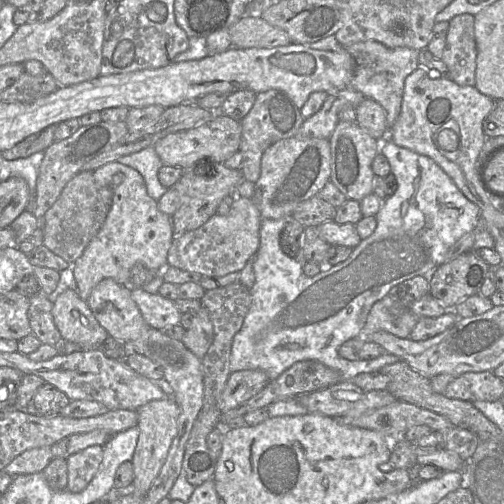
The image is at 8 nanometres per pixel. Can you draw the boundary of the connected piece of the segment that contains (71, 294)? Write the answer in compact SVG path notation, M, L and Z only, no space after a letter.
M66 290L57 297L52 315L63 342L77 344L81 351L99 349L108 337L76 290Z

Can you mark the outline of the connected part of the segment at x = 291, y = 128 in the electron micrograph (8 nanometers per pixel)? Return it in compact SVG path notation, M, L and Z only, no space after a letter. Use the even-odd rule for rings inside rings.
M270 89L256 93L254 105L240 121L242 127L239 152L242 155L240 171L249 182L255 183L261 173L261 158L264 151L275 142L297 136L303 123L300 109L284 92Z

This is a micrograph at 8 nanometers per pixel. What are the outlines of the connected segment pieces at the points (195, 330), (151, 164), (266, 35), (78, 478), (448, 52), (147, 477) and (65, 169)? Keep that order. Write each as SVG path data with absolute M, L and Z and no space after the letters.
M202 306L192 317L191 326L186 329L182 342L188 350L202 360L212 341L212 322L208 311Z
M153 146L139 152L121 156L117 162L137 170L143 177L148 195L158 201L167 191L158 177L160 168L164 165Z
M244 15L229 28L229 32L231 36L231 45L235 48L273 48L293 43L284 30L269 24L262 17Z
M93 445L67 458L67 490L82 492L92 481L103 459L103 447Z
M456 15L449 21L441 58L449 70L450 79L461 86L475 86L476 58L474 15Z
M168 394L166 397L153 400L137 410L139 437L132 458L134 467L133 493L145 496L154 480L159 475L177 433L179 406Z
M126 121L107 122L81 126L67 139L54 141L46 150L44 160L40 166L40 172L36 184L34 215L43 218L49 208L59 198L66 184L77 174L83 171L84 166L100 154L117 146L127 135Z

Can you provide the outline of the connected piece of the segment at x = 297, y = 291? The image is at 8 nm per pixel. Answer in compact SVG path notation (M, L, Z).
M389 138L378 141L378 152L387 158L398 188L392 196L383 200L375 217L377 225L374 232L362 239L346 260L333 266L320 265L320 272L308 277L303 272L301 262L287 256L280 246L280 234L289 218L262 220L259 248L253 262L255 283L250 289L251 306L241 329L233 337L231 373L261 370L267 374L269 381L273 381L293 364L313 360L337 371L342 380L351 380L361 373L379 372L384 366L402 361L388 353L371 360L350 361L342 358L338 349L344 342L363 336L362 329L372 306L389 295L393 287L416 276L424 276L429 281L432 271L444 263L450 247L479 225L480 209L462 194L431 158L400 147Z

